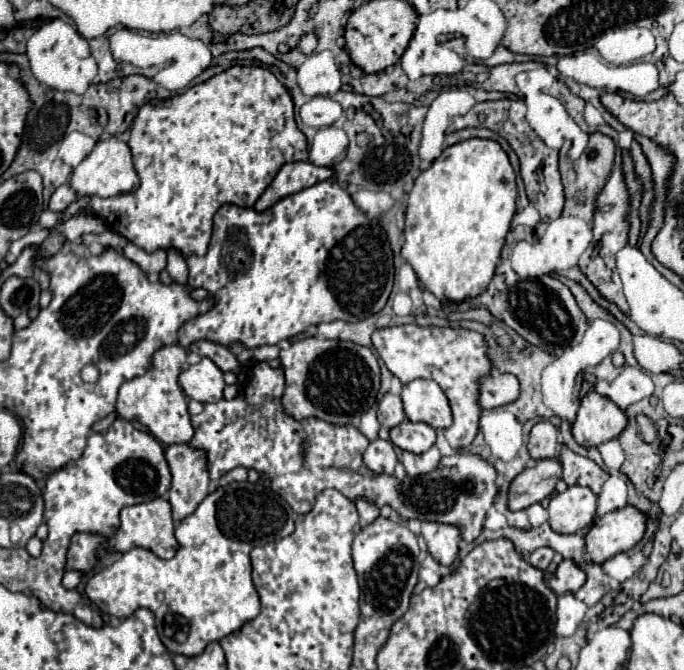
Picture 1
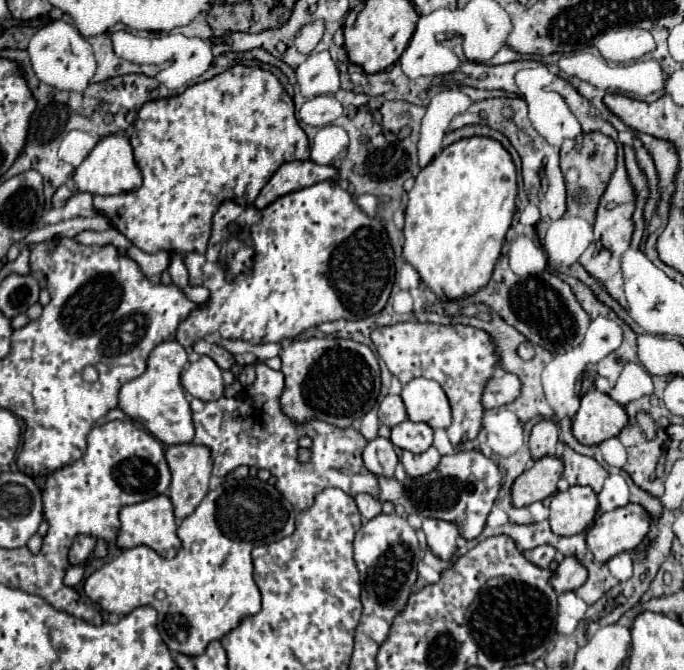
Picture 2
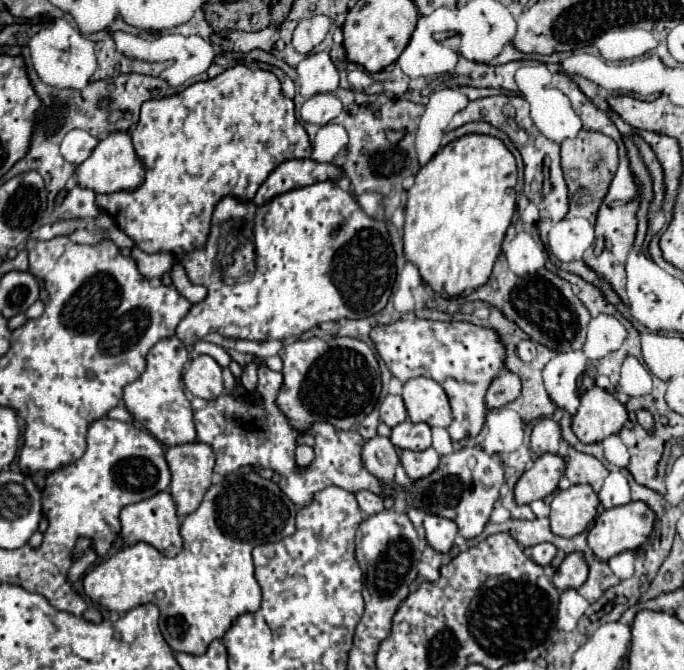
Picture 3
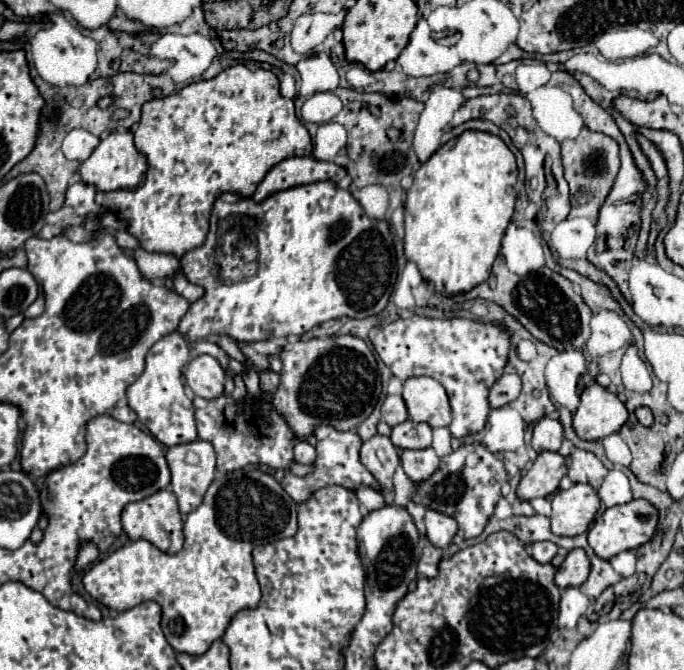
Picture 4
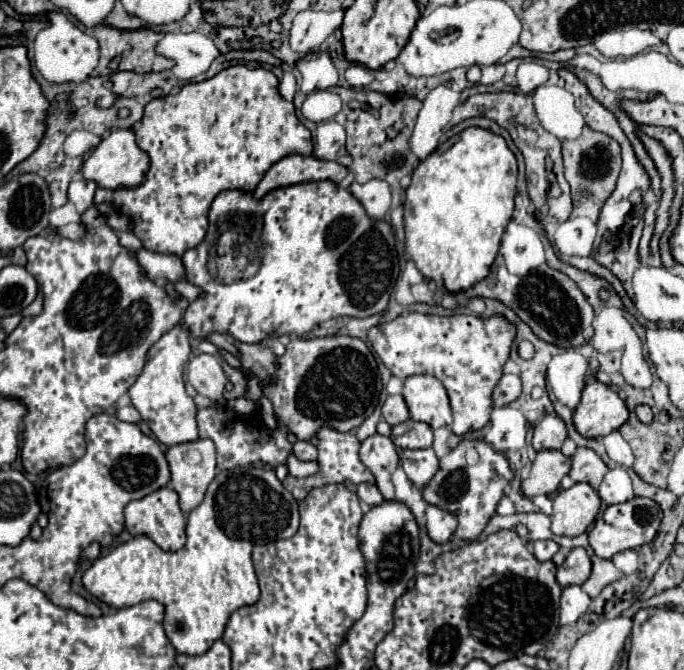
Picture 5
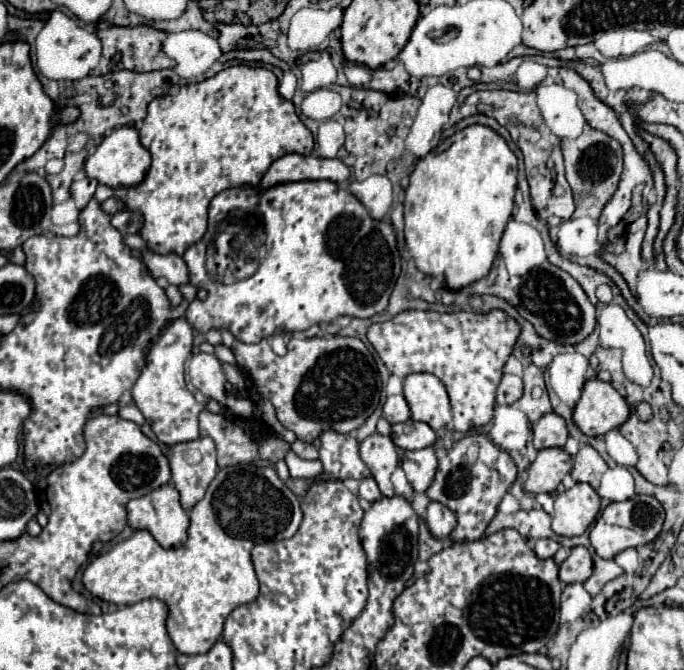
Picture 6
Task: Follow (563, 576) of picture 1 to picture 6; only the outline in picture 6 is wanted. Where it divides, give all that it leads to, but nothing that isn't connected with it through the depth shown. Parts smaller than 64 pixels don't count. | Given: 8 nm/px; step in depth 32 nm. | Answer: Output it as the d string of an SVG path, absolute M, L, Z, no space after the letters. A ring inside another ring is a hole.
M584 546L572 548L570 556L560 564L558 578L562 584L584 582L592 574L592 558Z

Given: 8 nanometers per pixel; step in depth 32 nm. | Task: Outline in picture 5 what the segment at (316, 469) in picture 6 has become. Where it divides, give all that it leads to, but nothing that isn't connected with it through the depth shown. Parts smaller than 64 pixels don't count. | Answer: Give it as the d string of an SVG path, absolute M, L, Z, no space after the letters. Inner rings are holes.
M294 454L288 457L287 466L289 467L289 474L298 478L315 474L319 468L317 461L302 462Z

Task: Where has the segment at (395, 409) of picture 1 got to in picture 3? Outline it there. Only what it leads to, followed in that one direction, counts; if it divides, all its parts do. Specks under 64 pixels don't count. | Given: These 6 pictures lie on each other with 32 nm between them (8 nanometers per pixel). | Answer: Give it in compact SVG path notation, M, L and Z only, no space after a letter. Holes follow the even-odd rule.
M386 396L382 406L380 406L380 420L394 428L396 424L404 422L408 418L408 412L406 412L406 406L404 406L404 400L402 396Z

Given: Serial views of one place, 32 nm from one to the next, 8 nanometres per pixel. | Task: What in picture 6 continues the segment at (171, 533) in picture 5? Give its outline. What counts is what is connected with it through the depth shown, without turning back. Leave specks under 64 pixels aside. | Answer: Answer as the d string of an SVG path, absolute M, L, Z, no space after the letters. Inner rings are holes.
M164 484L156 488L156 492L150 492L148 496L130 500L126 506L128 514L128 526L132 530L148 530L154 540L170 550L170 548L180 548L186 542L186 530L188 530L188 512L180 506L180 494L172 484Z

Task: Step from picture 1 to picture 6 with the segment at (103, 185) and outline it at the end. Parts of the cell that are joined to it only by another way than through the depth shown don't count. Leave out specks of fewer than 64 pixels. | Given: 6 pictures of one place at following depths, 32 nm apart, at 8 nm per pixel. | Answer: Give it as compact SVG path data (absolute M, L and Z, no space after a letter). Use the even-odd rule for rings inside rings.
M124 126L124 128L116 128L112 130L96 148L96 152L92 156L86 158L84 164L84 172L88 178L98 180L98 184L110 186L110 188L118 188L118 186L136 186L144 180L148 168L150 168L150 152L140 144L138 140L138 132L132 126Z

